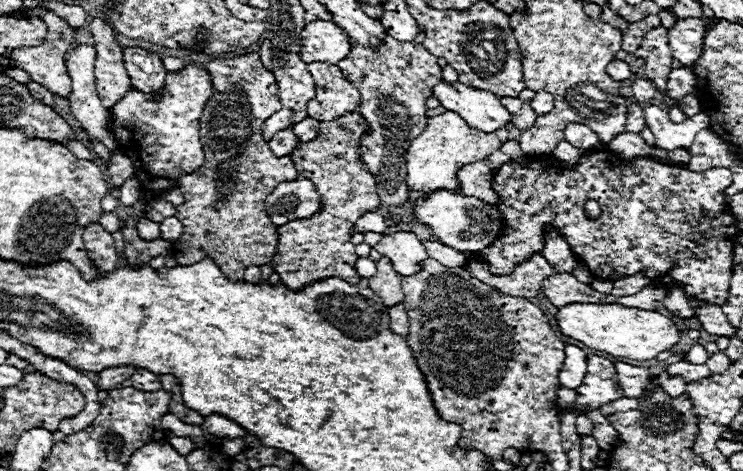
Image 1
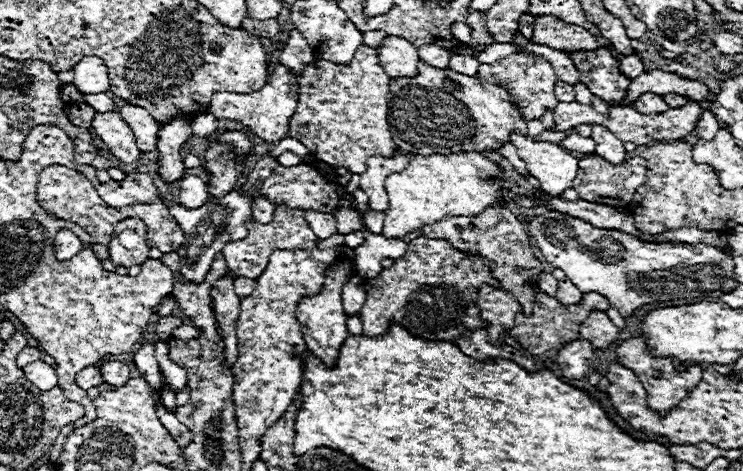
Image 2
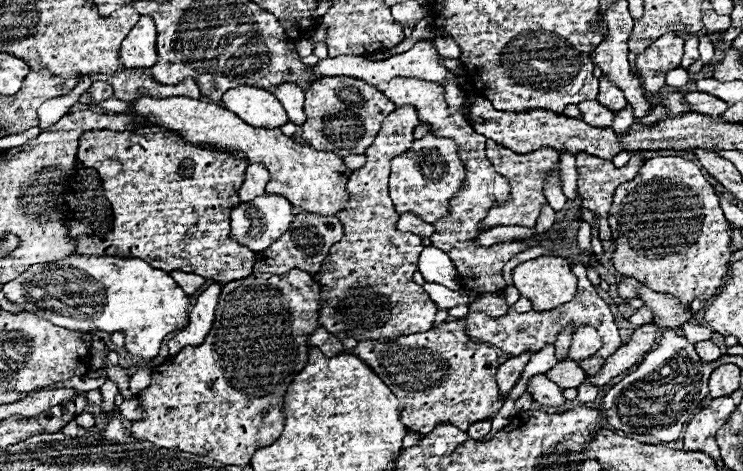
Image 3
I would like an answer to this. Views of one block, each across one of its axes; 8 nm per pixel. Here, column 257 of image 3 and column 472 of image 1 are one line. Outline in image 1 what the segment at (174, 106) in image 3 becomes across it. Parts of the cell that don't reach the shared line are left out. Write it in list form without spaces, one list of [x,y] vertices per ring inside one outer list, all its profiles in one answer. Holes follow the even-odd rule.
[[[444,112],[438,116],[432,116],[424,128],[424,132],[410,142],[408,156],[406,156],[406,184],[410,190],[422,190],[422,192],[434,192],[440,188],[454,190],[456,188],[456,170],[464,164],[472,164],[476,160],[488,158],[492,152],[496,152],[502,146],[498,136],[492,132],[480,132],[476,128],[470,128],[458,114]]]

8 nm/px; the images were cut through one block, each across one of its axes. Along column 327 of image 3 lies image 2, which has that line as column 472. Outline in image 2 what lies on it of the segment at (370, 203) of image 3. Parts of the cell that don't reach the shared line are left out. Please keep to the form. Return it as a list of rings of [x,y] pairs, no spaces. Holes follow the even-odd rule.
[[[418,236],[408,242],[408,250],[402,258],[394,260],[394,264],[384,268],[376,278],[364,282],[366,302],[360,310],[364,334],[384,334],[390,326],[390,318],[394,318],[414,336],[452,342],[462,332],[484,326],[480,320],[480,310],[476,308],[476,292],[480,284],[500,286],[500,282],[490,276],[488,262],[470,258],[444,240]]]

